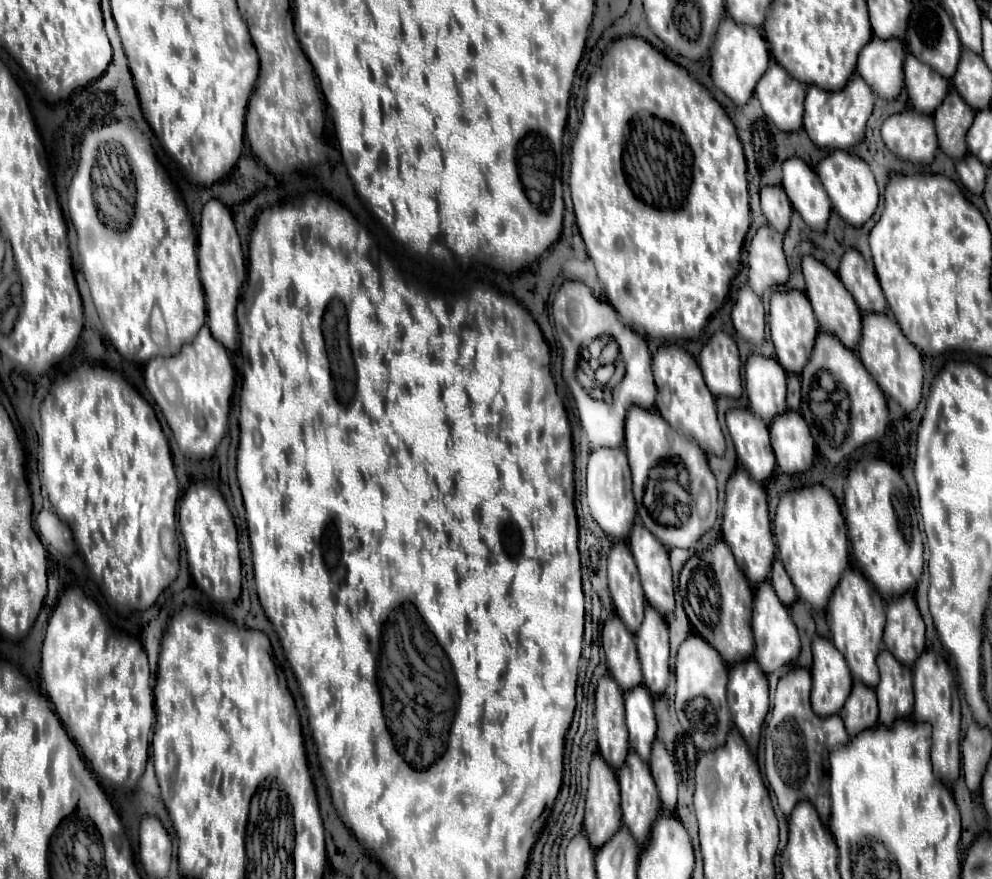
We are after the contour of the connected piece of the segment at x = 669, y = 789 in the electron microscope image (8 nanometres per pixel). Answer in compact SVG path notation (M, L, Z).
M655 739L653 747L651 747L649 767L651 767L651 775L655 779L655 785L659 789L659 797L661 797L663 807L667 807L667 811L675 811L675 805L677 805L677 771L675 771L673 757L665 749L665 743L659 739Z

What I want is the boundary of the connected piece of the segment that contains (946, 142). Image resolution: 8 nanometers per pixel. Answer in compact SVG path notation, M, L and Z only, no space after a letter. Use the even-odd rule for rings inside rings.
M951 87L943 103L933 113L933 117L935 117L939 147L953 159L963 157L967 153L965 135L973 123L975 109L967 107L963 97L955 91L955 87Z

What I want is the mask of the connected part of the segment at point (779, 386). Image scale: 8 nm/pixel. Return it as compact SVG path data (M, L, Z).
M751 353L744 365L744 382L749 407L765 423L787 409L785 403L785 369L773 357Z

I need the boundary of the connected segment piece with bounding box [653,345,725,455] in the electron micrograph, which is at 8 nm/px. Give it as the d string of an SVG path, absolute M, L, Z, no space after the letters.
M661 345L653 355L653 375L657 385L657 409L659 413L679 431L693 437L705 453L721 455L725 449L725 439L717 421L715 397L705 385L703 373L697 361L679 345Z

